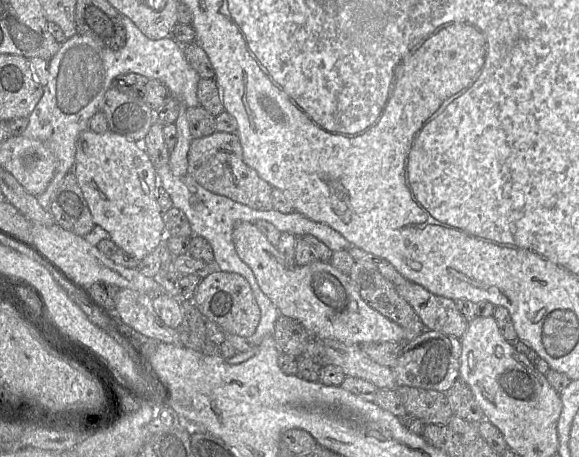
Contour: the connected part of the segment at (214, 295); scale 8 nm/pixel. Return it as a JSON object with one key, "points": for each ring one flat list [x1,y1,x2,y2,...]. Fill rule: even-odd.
{"points":[[215,271,201,279,193,302,199,311,215,322,225,333,251,337,261,320,261,310,248,281,237,273]]}

